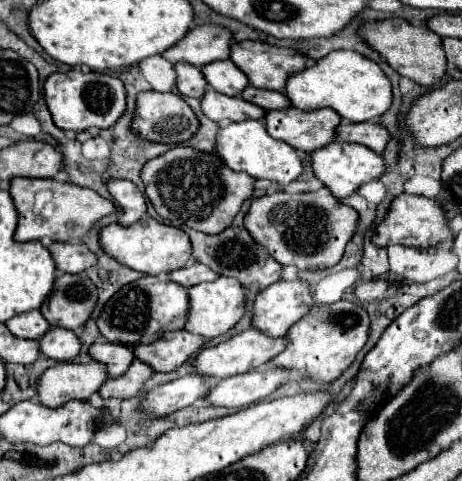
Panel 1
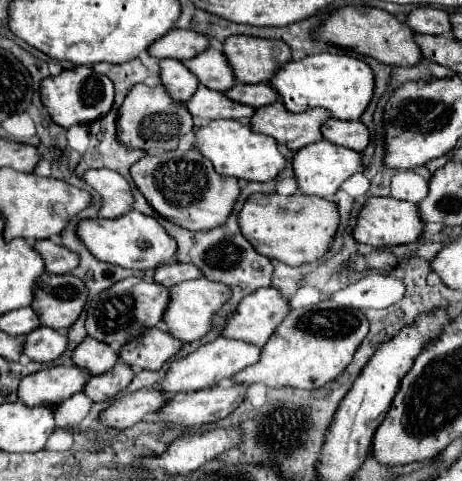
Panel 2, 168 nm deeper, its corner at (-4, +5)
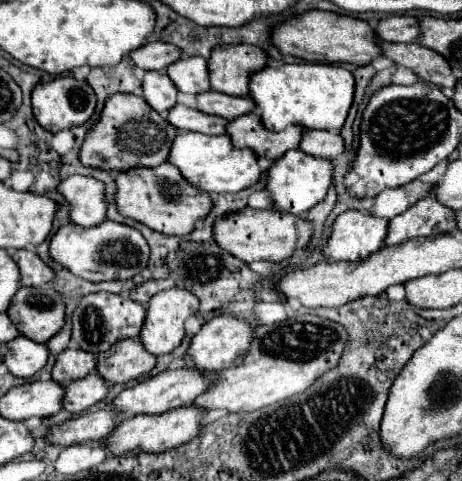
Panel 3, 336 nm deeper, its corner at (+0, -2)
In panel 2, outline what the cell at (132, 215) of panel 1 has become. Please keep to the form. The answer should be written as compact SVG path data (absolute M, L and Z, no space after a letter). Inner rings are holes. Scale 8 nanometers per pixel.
M88 169L82 179L102 197L98 217L114 219L132 209L132 191L120 173L112 173L112 169Z

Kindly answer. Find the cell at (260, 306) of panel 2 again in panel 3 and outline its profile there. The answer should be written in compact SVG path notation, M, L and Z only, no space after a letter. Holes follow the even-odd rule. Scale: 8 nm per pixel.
M222 314L208 320L206 324L202 324L202 330L192 338L188 364L206 372L220 372L220 368L232 368L232 364L240 364L240 360L244 360L244 352L248 352L248 340L252 340L254 330L254 324L234 314Z

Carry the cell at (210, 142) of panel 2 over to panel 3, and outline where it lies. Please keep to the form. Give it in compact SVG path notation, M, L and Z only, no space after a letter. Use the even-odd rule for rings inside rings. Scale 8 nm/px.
M182 132L176 136L176 140L172 144L168 162L174 164L188 182L202 188L208 194L240 192L244 188L254 186L260 180L262 168L258 166L256 152L252 152L250 148L244 148L244 150L234 148L230 142L232 140L228 134L208 136L208 134L200 134L200 132Z

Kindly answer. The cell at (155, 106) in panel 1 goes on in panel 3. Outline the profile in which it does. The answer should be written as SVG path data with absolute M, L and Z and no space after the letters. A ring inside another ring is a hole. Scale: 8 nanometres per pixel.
M110 96L102 110L100 120L88 132L82 148L82 164L104 168L104 170L128 170L138 166L160 166L168 160L172 140L176 138L176 128L168 124L150 104L140 96Z

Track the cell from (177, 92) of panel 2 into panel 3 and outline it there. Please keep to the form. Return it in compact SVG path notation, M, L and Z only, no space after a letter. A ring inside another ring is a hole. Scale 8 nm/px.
M156 70L146 72L142 88L144 88L144 100L162 116L166 116L166 112L176 104L178 88L174 88L166 72Z

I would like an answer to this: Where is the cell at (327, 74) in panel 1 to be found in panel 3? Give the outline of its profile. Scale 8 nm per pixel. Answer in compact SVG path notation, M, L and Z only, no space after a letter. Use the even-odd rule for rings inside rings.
M300 62L300 64L282 64L278 68L264 68L256 72L250 78L250 96L256 102L256 108L260 112L260 118L268 130L284 130L290 124L302 124L304 128L316 128L316 130L330 130L340 132L344 126L344 120L350 112L352 100L354 100L354 76L334 64L314 64L314 62Z

